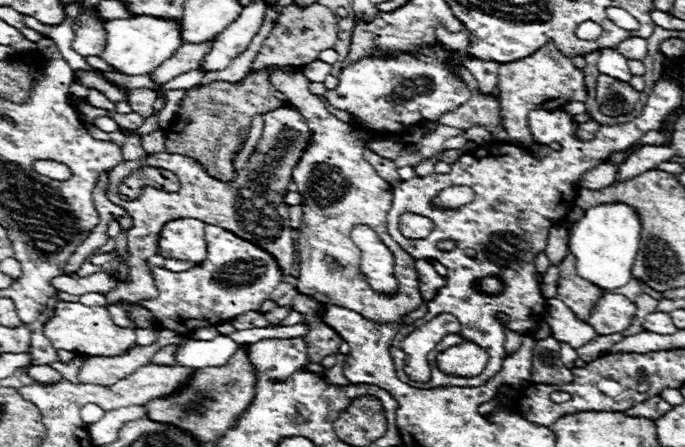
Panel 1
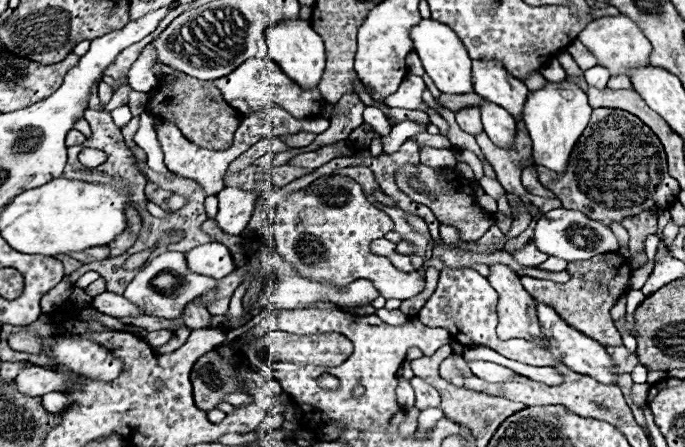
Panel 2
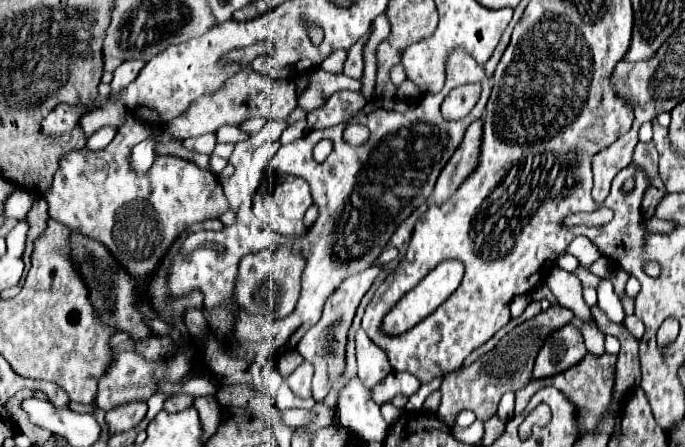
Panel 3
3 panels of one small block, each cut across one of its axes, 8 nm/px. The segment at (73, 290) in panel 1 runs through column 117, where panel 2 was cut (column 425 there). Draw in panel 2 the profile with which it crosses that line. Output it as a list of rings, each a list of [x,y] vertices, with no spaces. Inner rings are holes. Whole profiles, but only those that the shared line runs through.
[[[322,176],[278,204],[270,230],[276,240],[276,252],[290,262],[302,278],[328,282],[338,288],[348,286],[358,278],[368,278],[386,300],[408,300],[426,286],[420,272],[412,272],[410,278],[410,272],[402,272],[394,268],[388,258],[370,252],[370,242],[388,234],[392,226],[390,216],[366,200],[356,180],[348,176]]]

